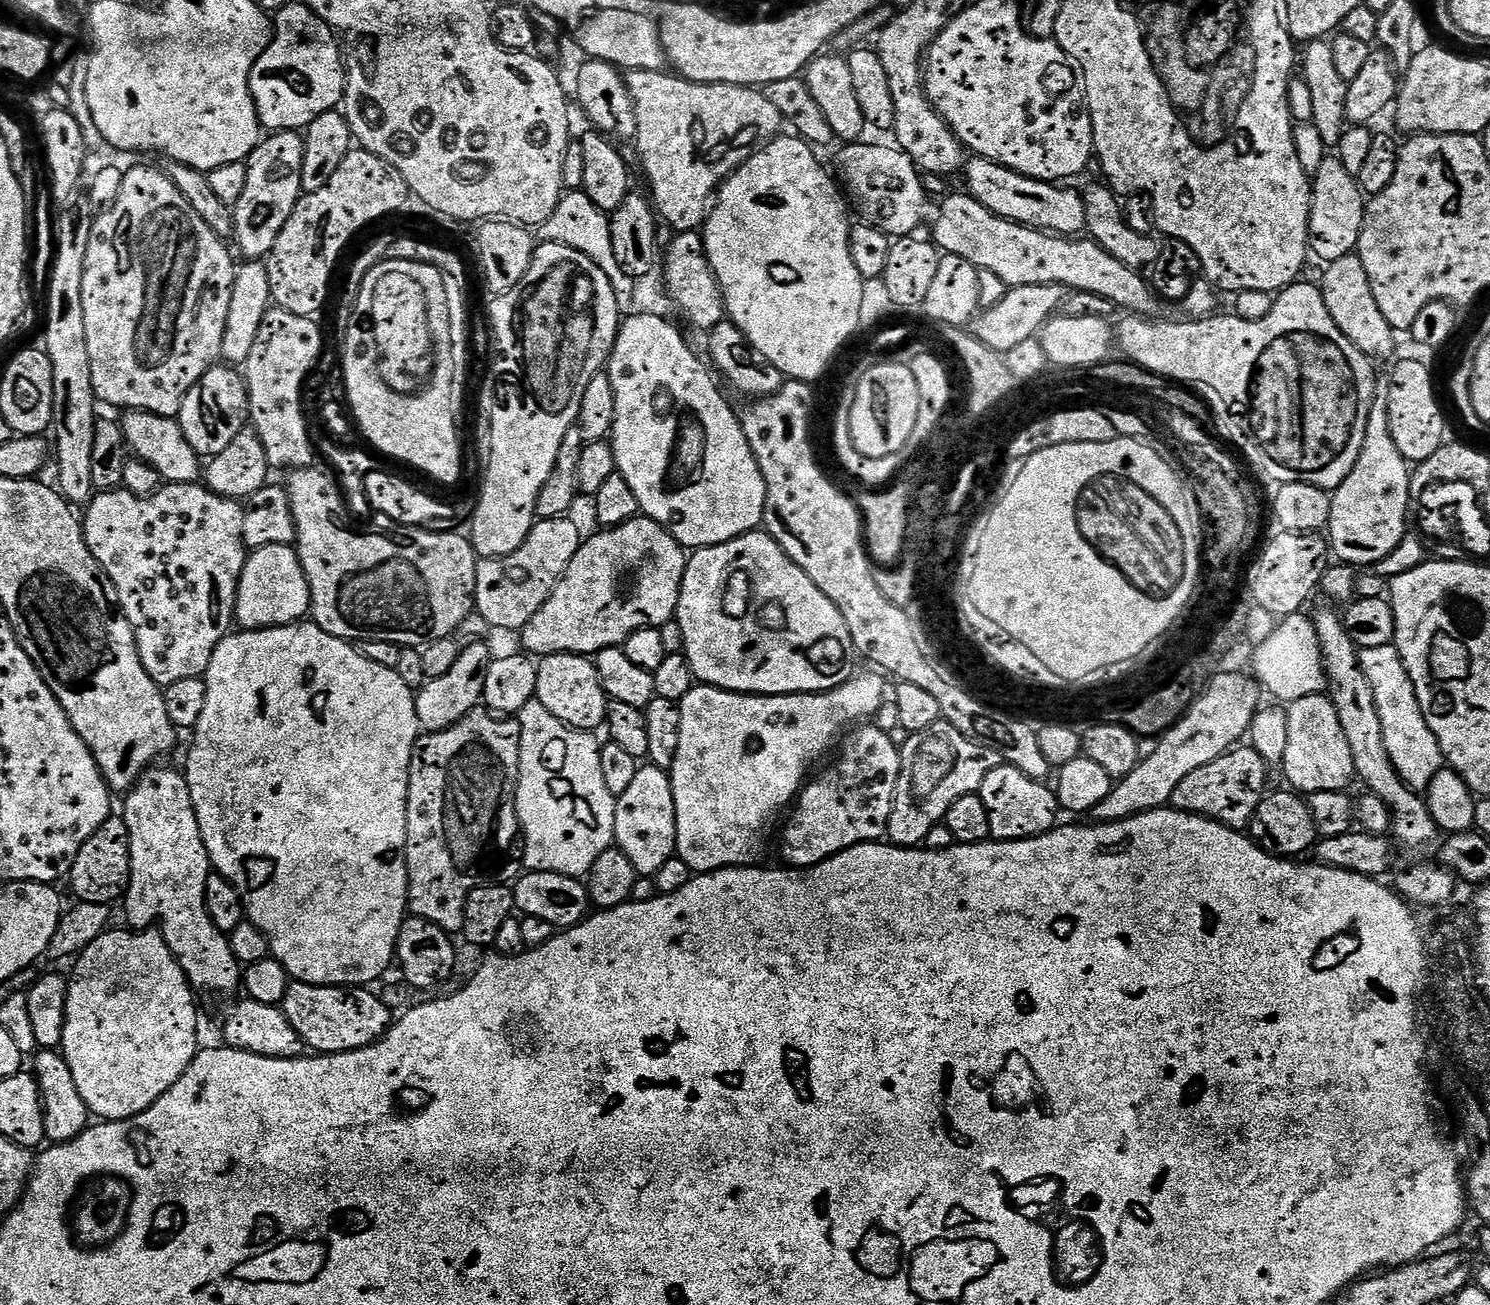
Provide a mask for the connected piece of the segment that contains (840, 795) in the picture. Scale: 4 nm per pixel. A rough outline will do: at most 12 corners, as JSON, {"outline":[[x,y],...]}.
{"outline":[[876,722],[843,737],[784,828],[793,869],[887,837],[900,748]]}

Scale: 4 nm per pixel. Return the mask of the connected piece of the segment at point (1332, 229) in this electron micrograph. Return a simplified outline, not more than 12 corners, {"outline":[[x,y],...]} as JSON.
{"outline":[[1339,155],[1312,180],[1311,255],[1356,252],[1366,193]]}

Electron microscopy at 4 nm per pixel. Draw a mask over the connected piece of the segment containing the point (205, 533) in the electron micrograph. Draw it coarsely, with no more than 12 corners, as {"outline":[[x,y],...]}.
{"outline":[[96,492],[84,541],[146,674],[203,677],[234,628],[241,501]]}

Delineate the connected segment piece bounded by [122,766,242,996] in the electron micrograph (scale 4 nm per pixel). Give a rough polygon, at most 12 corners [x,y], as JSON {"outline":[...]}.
{"outline":[[183,771],[123,797],[127,927],[155,926],[197,993],[242,965],[206,910],[210,861]]}

